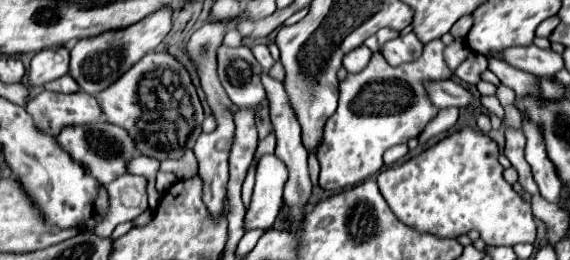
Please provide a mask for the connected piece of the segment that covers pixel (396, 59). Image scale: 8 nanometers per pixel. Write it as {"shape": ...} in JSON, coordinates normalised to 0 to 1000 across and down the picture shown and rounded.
{"shape":[[[726,127],[702,135],[670,181],[670,212],[684,250],[705,250],[726,235],[737,219],[737,204],[740,204],[740,165]]]}

